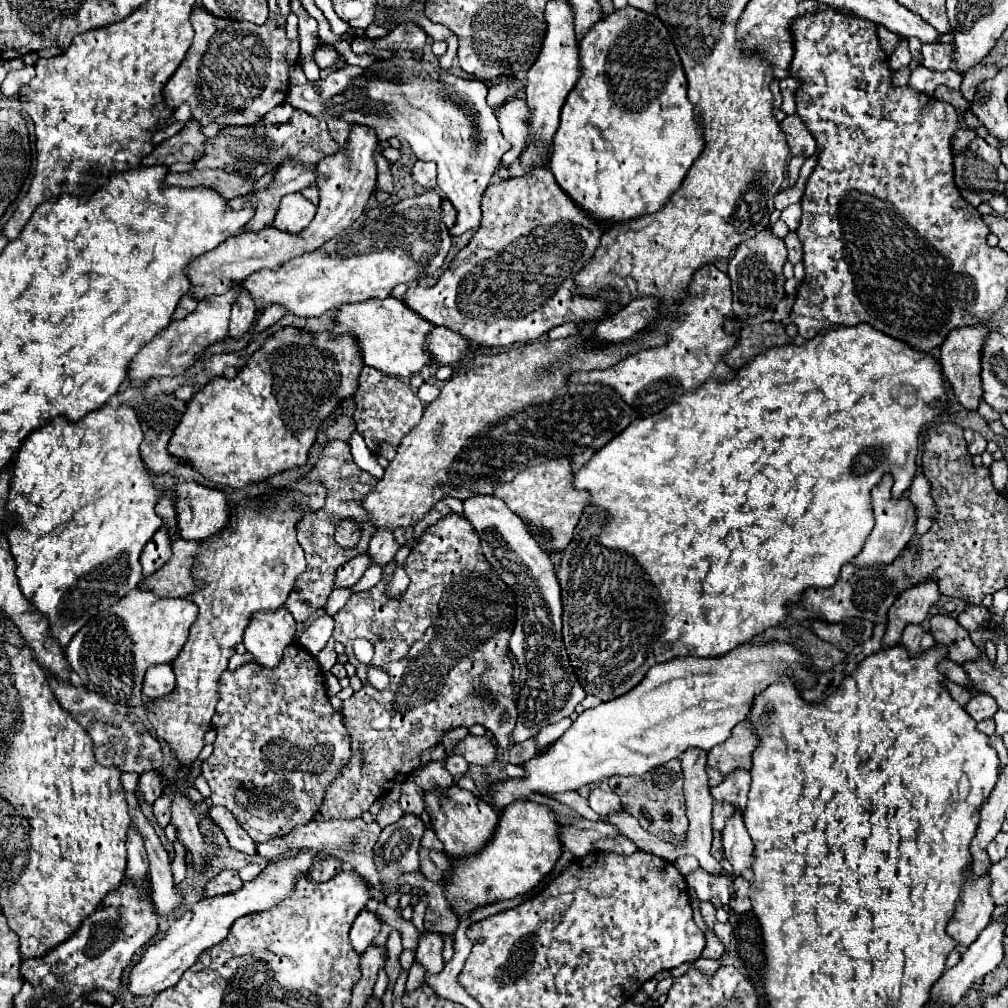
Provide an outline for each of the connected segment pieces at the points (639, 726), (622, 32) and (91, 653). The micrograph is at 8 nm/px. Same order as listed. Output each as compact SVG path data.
M783 643L739 645L737 649L721 657L709 657L709 659L675 657L673 661L653 665L645 675L645 679L623 697L605 701L593 709L585 709L557 741L553 741L545 751L539 751L527 763L521 765L525 771L523 777L495 781L491 785L491 805L497 811L503 811L513 801L527 799L531 795L555 795L555 793L577 791L583 785L599 783L601 779L609 779L613 775L643 775L649 769L655 769L679 757L689 747L699 747L709 751L731 735L731 729L747 717L753 697L761 693L767 685L775 683L777 675L785 673L797 679L801 687L813 687L817 683L817 677L813 671L809 675L807 671L809 665L811 663L807 661L805 655L801 655L791 645Z
M623 7L599 19L579 41L581 77L561 109L561 125L553 137L549 169L561 189L595 219L623 223L659 211L679 189L689 167L703 151L703 125L687 99L687 77L669 31L655 13Z
M133 587L113 607L85 623L67 645L67 659L85 687L111 703L125 707L143 705L143 677L153 665L173 663L181 653L189 627L197 617L197 605L191 599L157 597L153 591Z

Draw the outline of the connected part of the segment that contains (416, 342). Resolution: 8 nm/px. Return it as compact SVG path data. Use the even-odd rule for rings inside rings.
M367 299L365 303L343 305L335 317L335 323L335 335L345 331L355 333L365 365L375 367L391 377L411 377L433 361L433 355L425 349L425 337L435 325L427 319L421 319L421 315L409 309L401 299Z

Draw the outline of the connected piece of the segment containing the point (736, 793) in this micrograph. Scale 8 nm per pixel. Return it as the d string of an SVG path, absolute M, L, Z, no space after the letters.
M735 771L733 777L725 777L721 785L711 789L711 795L717 801L727 801L731 805L737 805L739 809L743 809L747 805L747 793L749 793L749 783L751 783L751 775L749 771Z

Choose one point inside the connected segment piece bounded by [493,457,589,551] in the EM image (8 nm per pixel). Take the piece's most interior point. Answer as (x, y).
(544, 495)

